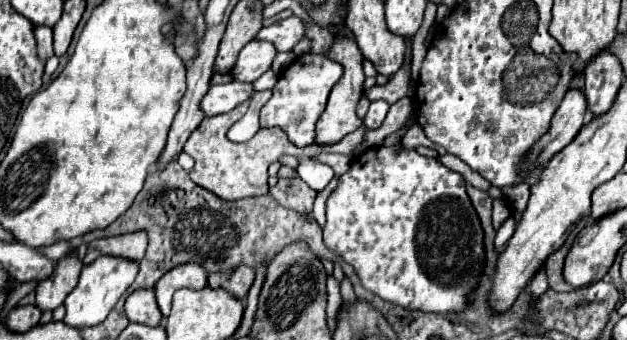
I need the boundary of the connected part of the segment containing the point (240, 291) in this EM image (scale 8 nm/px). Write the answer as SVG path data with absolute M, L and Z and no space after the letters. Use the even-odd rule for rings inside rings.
M239 266L231 272L215 272L209 274L209 288L223 288L235 298L245 298L251 284L253 284L255 272L249 266Z

